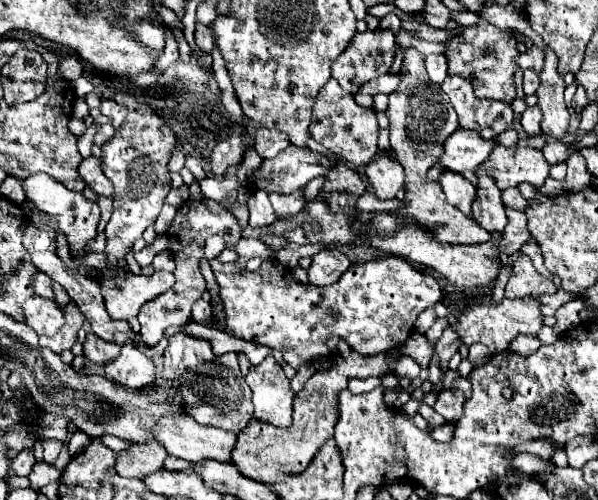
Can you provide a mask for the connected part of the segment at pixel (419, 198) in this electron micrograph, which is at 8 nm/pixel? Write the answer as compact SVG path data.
M408 48L406 52L406 74L402 76L400 86L396 92L390 94L390 106L386 110L386 116L390 120L390 144L398 158L398 162L406 170L406 208L396 210L394 214L376 214L372 220L372 230L378 234L394 234L404 220L414 220L428 228L436 238L440 238L444 244L480 244L490 240L490 232L482 230L470 216L464 216L454 206L446 204L446 198L442 194L442 188L438 182L428 182L426 172L430 166L434 166L442 154L442 142L458 130L458 116L446 98L442 94L442 88L438 84L432 84L426 68L424 68L424 56L416 48Z

